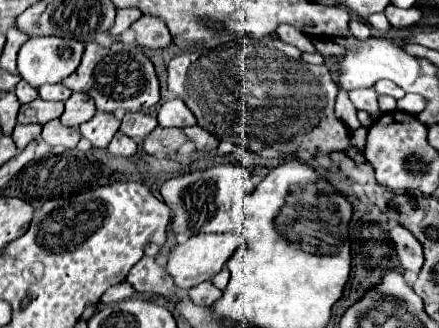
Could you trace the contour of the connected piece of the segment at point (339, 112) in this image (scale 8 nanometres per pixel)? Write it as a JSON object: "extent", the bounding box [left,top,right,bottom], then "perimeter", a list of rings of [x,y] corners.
{"extent":[336,90,360,130],"perimeter":[[[340,90],[340,92],[338,92],[338,98],[336,98],[336,116],[338,116],[350,130],[360,128],[360,122],[358,122],[358,118],[356,118],[356,108],[354,108],[352,102],[348,100],[346,90]]]}

